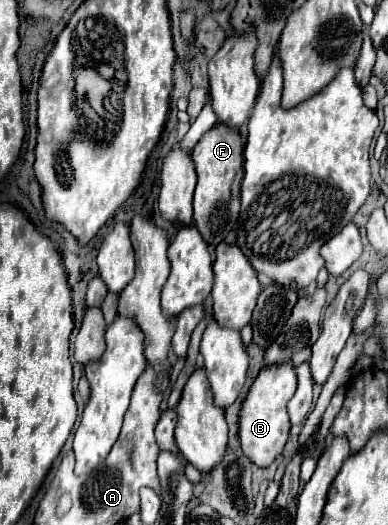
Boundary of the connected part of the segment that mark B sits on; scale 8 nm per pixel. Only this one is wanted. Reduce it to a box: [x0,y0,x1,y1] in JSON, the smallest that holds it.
[239,363,297,467]

